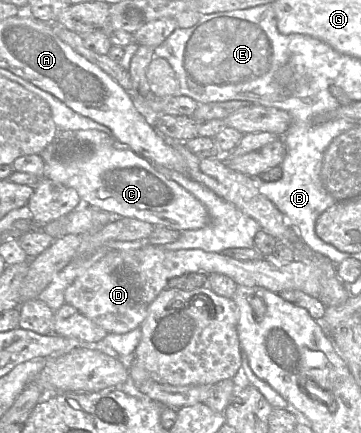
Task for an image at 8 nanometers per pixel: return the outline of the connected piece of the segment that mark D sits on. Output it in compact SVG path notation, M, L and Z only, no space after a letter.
M146 242L139 249L127 251L109 250L106 255L76 277L66 288L64 292L65 304L75 307L81 314L104 328L108 333L127 333L141 326L147 315L149 305L161 291L168 288L167 284L171 278L190 272L201 272L207 275L212 273L224 274L230 277L237 285L247 287L260 286L275 293L280 293L284 290L299 290L314 298L318 298L320 293L320 270L302 260L296 259L287 264L278 264L270 257L241 261L222 253L206 252L201 249L166 250Z

